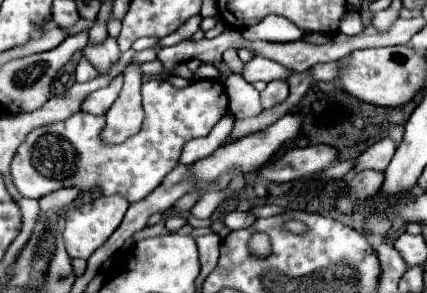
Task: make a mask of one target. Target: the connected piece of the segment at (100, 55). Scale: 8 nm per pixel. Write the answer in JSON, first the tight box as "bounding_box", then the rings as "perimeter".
{"bounding_box":[85,37,119,75],"perimeter":[[[107,37],[101,45],[95,45],[95,47],[85,47],[85,57],[93,63],[93,67],[97,67],[99,75],[107,75],[111,71],[111,67],[119,61],[119,47],[117,47],[117,41]]]}

